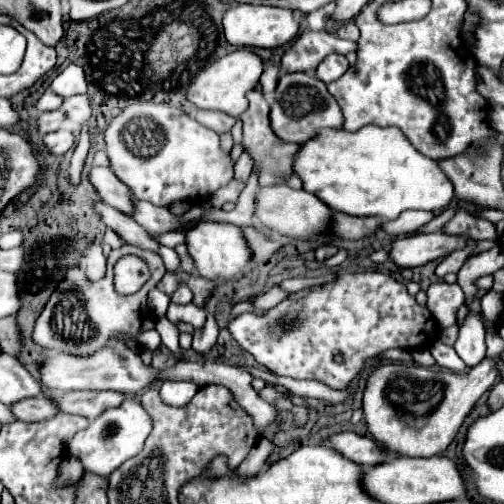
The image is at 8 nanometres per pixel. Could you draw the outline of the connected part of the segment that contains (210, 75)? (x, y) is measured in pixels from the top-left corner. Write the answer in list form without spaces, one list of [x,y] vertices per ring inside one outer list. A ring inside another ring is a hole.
[[[252,51],[228,53],[198,73],[198,77],[186,89],[186,99],[198,109],[222,111],[226,115],[238,117],[248,107],[246,91],[254,89],[262,71],[264,71],[264,65],[262,65],[260,57],[256,57]]]

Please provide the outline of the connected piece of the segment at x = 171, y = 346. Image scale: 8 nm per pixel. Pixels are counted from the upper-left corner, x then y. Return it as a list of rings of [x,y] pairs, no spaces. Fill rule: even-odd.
[[[166,316],[157,317],[155,329],[161,336],[162,343],[172,352],[176,357],[180,357],[181,347],[178,341],[178,328],[173,325]]]

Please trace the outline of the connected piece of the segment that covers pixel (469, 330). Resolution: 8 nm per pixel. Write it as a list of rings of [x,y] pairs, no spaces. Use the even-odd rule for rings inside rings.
[[[478,291],[478,297],[472,301],[472,303],[466,303],[472,311],[470,317],[466,317],[464,325],[460,327],[460,335],[458,335],[458,341],[454,343],[454,349],[456,353],[460,355],[460,359],[468,365],[468,367],[474,367],[478,361],[482,361],[486,357],[486,343],[484,343],[484,325],[482,321],[476,317],[476,313],[480,311],[480,297],[484,295],[486,291]]]

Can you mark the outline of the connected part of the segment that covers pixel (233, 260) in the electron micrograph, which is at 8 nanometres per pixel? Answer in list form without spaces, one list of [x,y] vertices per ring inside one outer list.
[[[200,221],[186,231],[186,247],[190,257],[194,259],[194,269],[208,279],[238,279],[250,265],[250,249],[242,239],[242,229],[232,223],[214,223],[214,221]]]

